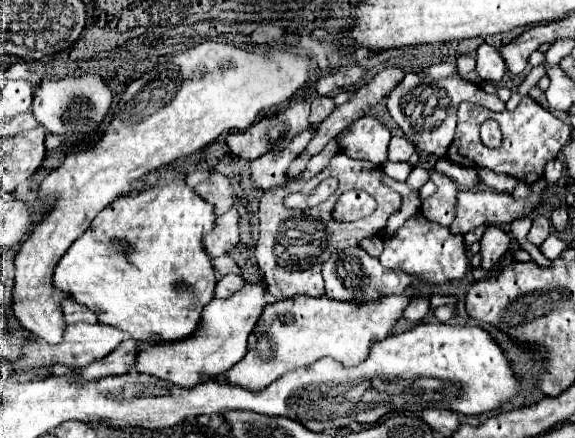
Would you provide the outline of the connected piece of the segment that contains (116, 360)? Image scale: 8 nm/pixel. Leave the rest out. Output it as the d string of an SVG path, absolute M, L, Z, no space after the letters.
M127 340L121 342L109 356L105 356L103 360L97 360L85 368L81 368L81 380L89 382L89 380L99 380L105 376L117 376L117 374L125 374L129 364L135 362L135 352L127 354Z

